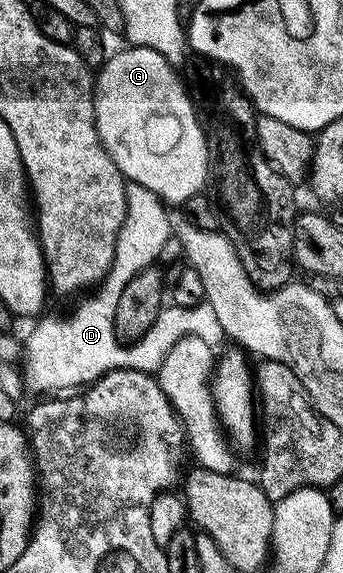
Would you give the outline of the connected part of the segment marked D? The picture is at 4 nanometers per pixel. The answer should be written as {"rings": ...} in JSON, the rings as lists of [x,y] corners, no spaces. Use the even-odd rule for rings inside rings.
{"rings":[[[135,184],[128,186],[126,220],[122,220],[122,228],[118,232],[114,260],[108,275],[95,287],[94,293],[88,296],[93,298],[86,299],[69,318],[41,317],[32,335],[23,339],[22,358],[28,361],[26,386],[29,391],[72,392],[87,387],[111,370],[157,373],[170,349],[186,335],[198,336],[213,348],[219,347],[222,340],[225,341],[222,324],[206,300],[194,306],[168,304],[161,307],[151,328],[136,341],[125,344],[116,333],[116,309],[122,297],[122,288],[126,288],[126,284],[130,284],[130,280],[138,276],[142,268],[157,261],[167,238],[173,235],[172,219],[169,211],[164,210],[167,210],[165,203],[161,202],[157,194],[150,192],[150,188]]]}

